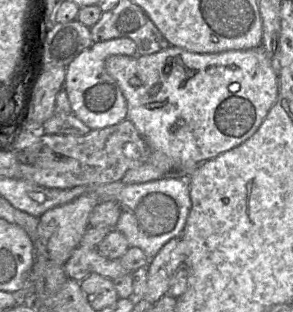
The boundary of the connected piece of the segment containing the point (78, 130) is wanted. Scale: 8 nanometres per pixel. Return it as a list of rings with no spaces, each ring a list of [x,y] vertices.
[[[61,89],[55,102],[54,113],[41,126],[45,134],[77,135],[88,134],[91,129],[73,113],[65,89]]]

